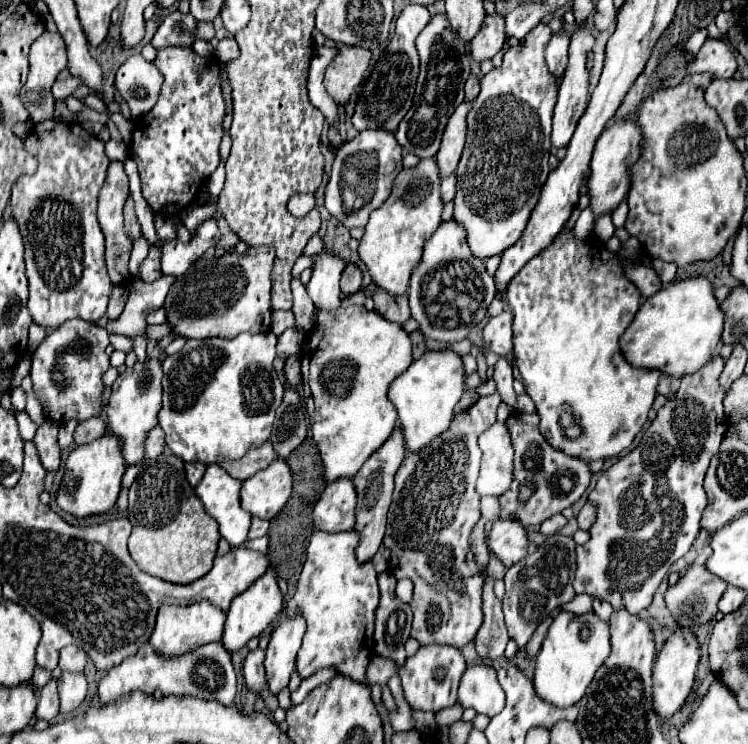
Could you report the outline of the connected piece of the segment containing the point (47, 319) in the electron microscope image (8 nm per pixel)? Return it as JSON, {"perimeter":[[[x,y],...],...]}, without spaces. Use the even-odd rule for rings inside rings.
{"perimeter":[[[50,119],[36,123],[24,145],[32,155],[38,157],[38,171],[36,175],[20,177],[14,183],[10,207],[26,247],[24,259],[30,283],[28,311],[34,323],[46,329],[56,329],[70,319],[84,319],[96,323],[100,317],[104,317],[112,291],[104,261],[104,237],[96,219],[98,193],[104,185],[106,169],[110,165],[110,159],[104,153],[104,143],[98,137],[86,133],[78,123],[60,123]]]}

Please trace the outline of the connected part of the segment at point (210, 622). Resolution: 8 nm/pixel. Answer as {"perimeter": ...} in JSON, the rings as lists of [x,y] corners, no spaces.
{"perimeter":[[[206,599],[200,603],[192,603],[190,607],[176,607],[176,605],[164,605],[158,611],[158,621],[154,627],[154,633],[150,637],[150,643],[156,647],[156,651],[164,657],[170,655],[182,655],[186,651],[192,651],[200,645],[220,641],[224,631],[226,613],[220,611],[214,603],[208,603]]]}

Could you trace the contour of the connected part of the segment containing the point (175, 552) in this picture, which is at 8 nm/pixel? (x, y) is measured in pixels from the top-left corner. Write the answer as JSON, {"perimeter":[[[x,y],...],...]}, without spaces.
{"perimeter":[[[172,453],[144,459],[128,493],[132,535],[128,551],[136,565],[158,579],[188,585],[210,571],[218,549],[218,523],[204,511],[202,501],[186,481],[184,461]]]}

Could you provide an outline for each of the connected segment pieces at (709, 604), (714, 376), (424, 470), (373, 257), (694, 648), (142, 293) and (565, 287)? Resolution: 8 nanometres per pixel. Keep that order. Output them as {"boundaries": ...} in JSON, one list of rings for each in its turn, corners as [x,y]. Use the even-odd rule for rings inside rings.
{"boundaries":[[[[690,565],[676,585],[668,587],[664,599],[666,599],[666,607],[670,609],[672,617],[680,627],[698,629],[716,617],[718,601],[724,591],[726,591],[726,583],[720,577],[712,575],[704,565]]],[[[714,357],[700,371],[686,375],[680,381],[676,399],[666,401],[666,405],[658,409],[656,419],[642,435],[638,447],[600,475],[596,487],[588,495],[588,501],[596,507],[590,539],[576,547],[576,575],[572,583],[576,593],[588,593],[590,597],[604,599],[616,611],[626,609],[632,615],[640,615],[652,603],[652,595],[666,577],[670,565],[692,547],[700,531],[702,511],[706,507],[702,481],[710,459],[716,455],[728,429],[728,419],[722,407],[726,391],[718,383],[722,367],[724,361]]],[[[492,393],[492,395],[486,395],[486,397],[480,397],[470,409],[466,409],[464,413],[460,415],[454,415],[452,423],[450,423],[450,429],[444,431],[438,439],[434,439],[428,447],[424,447],[422,451],[418,453],[408,453],[396,473],[396,487],[394,487],[394,493],[392,493],[392,505],[390,505],[390,513],[388,513],[388,527],[386,527],[386,537],[384,537],[384,547],[390,549],[392,557],[390,557],[390,567],[388,571],[396,577],[396,579],[402,579],[402,577],[408,577],[412,579],[414,583],[414,595],[412,595],[412,601],[410,601],[410,607],[414,611],[414,623],[412,623],[412,637],[420,643],[420,645],[452,645],[456,649],[462,649],[466,643],[470,643],[476,635],[476,631],[480,629],[482,625],[482,577],[480,577],[480,569],[476,565],[476,561],[472,559],[472,551],[470,551],[470,545],[468,545],[468,539],[470,539],[470,531],[474,529],[476,521],[480,519],[480,495],[476,493],[476,479],[478,479],[478,469],[480,469],[480,447],[478,447],[478,437],[482,431],[486,431],[490,425],[496,423],[496,409],[500,405],[500,395],[498,393]]],[[[424,159],[416,167],[402,169],[398,173],[392,195],[380,209],[372,211],[366,233],[360,239],[358,247],[358,255],[368,267],[370,277],[378,287],[388,291],[390,295],[408,293],[408,279],[412,267],[420,261],[426,239],[430,239],[432,231],[436,231],[436,227],[440,225],[442,207],[444,205],[440,201],[440,177],[434,159]]],[[[676,629],[672,637],[664,643],[662,651],[658,653],[652,669],[652,705],[656,707],[656,715],[660,715],[662,721],[668,721],[684,705],[694,683],[698,659],[700,659],[700,645],[696,641],[696,635],[688,629]]],[[[160,277],[154,283],[144,283],[138,279],[132,281],[128,287],[130,297],[126,309],[118,319],[106,323],[108,333],[120,333],[132,339],[133,352],[138,355],[138,361],[144,362],[147,358],[147,339],[144,339],[146,315],[164,305],[172,281],[174,277]]],[[[562,231],[546,251],[534,257],[520,275],[512,279],[506,293],[508,305],[514,311],[514,363],[520,369],[526,393],[536,405],[540,433],[558,451],[584,459],[586,463],[616,457],[632,445],[648,419],[660,379],[658,371],[628,365],[620,353],[620,335],[632,323],[642,301],[640,291],[624,275],[622,267],[626,263],[628,261],[616,253],[606,251],[602,241],[592,237],[578,243],[574,233]],[[566,417],[582,427],[578,439],[564,435]]]]}

